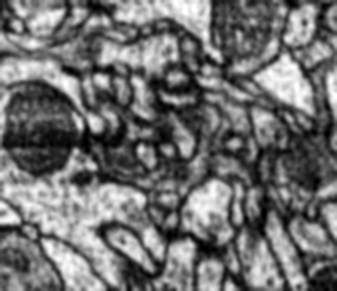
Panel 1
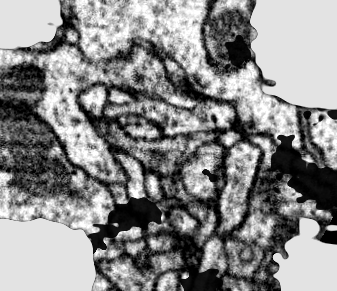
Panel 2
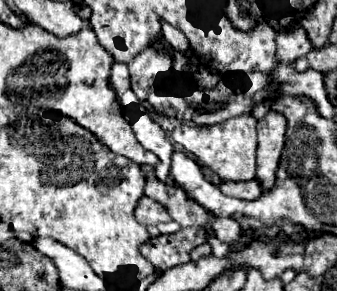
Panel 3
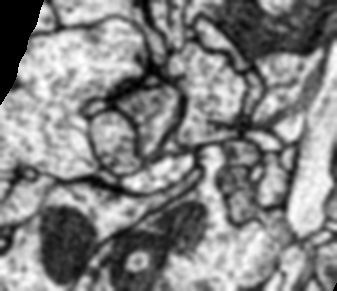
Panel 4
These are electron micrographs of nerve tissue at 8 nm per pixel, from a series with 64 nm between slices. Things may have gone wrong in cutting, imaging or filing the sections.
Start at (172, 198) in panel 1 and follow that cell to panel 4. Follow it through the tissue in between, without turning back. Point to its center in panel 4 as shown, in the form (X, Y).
(242, 202)

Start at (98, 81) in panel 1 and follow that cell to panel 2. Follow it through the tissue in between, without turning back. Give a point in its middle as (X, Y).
(95, 100)

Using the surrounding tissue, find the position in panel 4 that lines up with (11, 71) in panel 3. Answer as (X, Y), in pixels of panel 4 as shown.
(47, 268)

